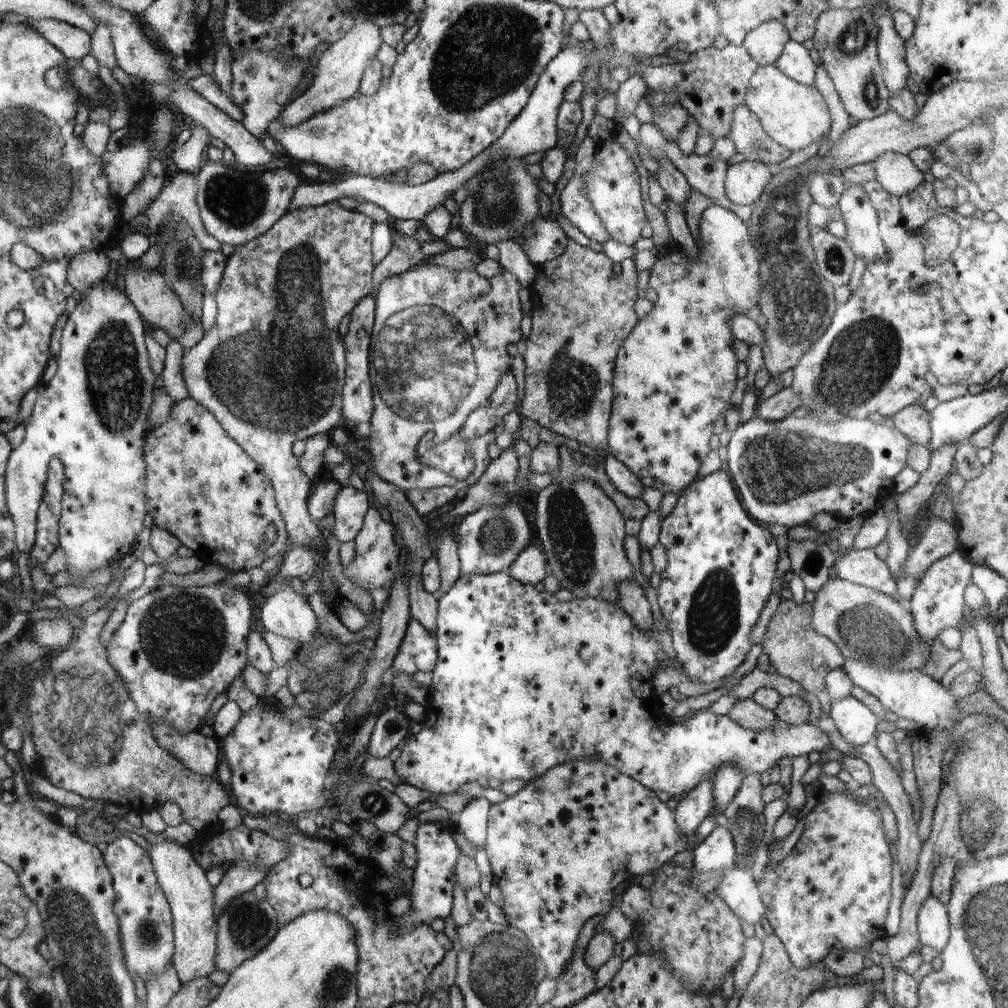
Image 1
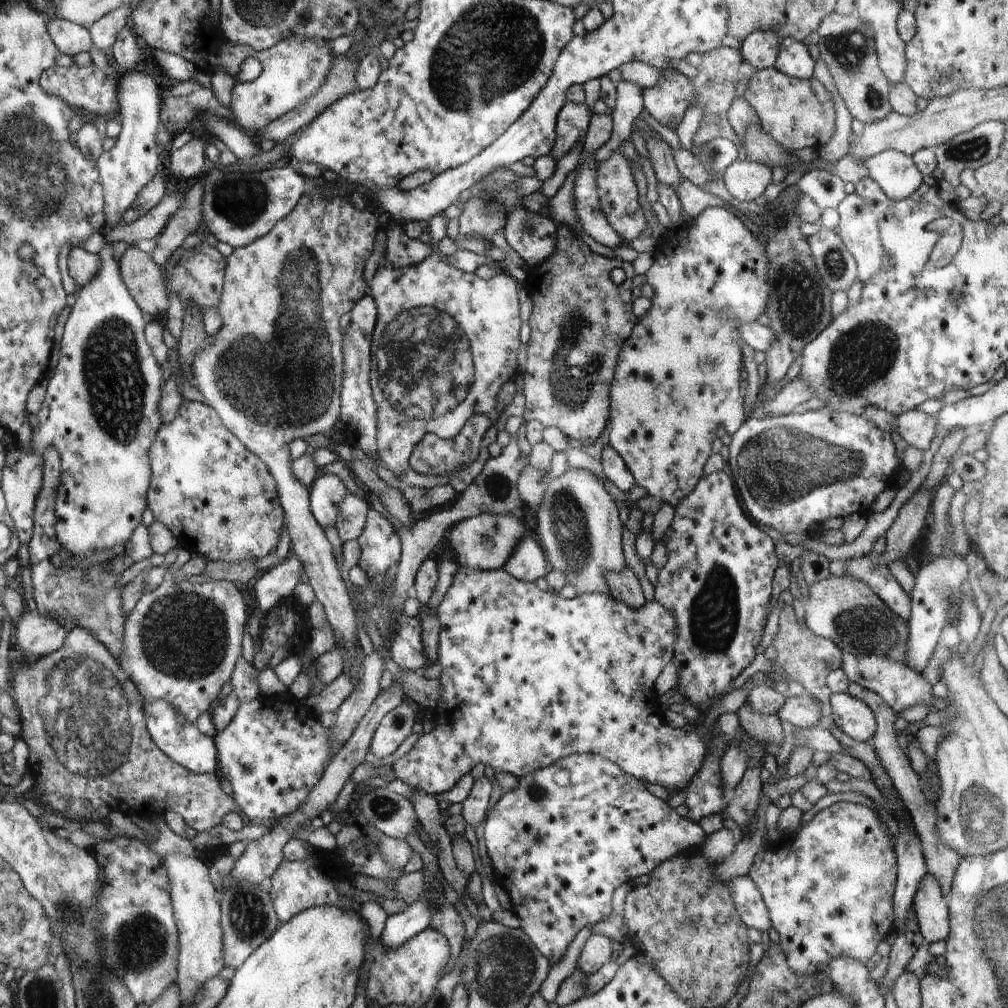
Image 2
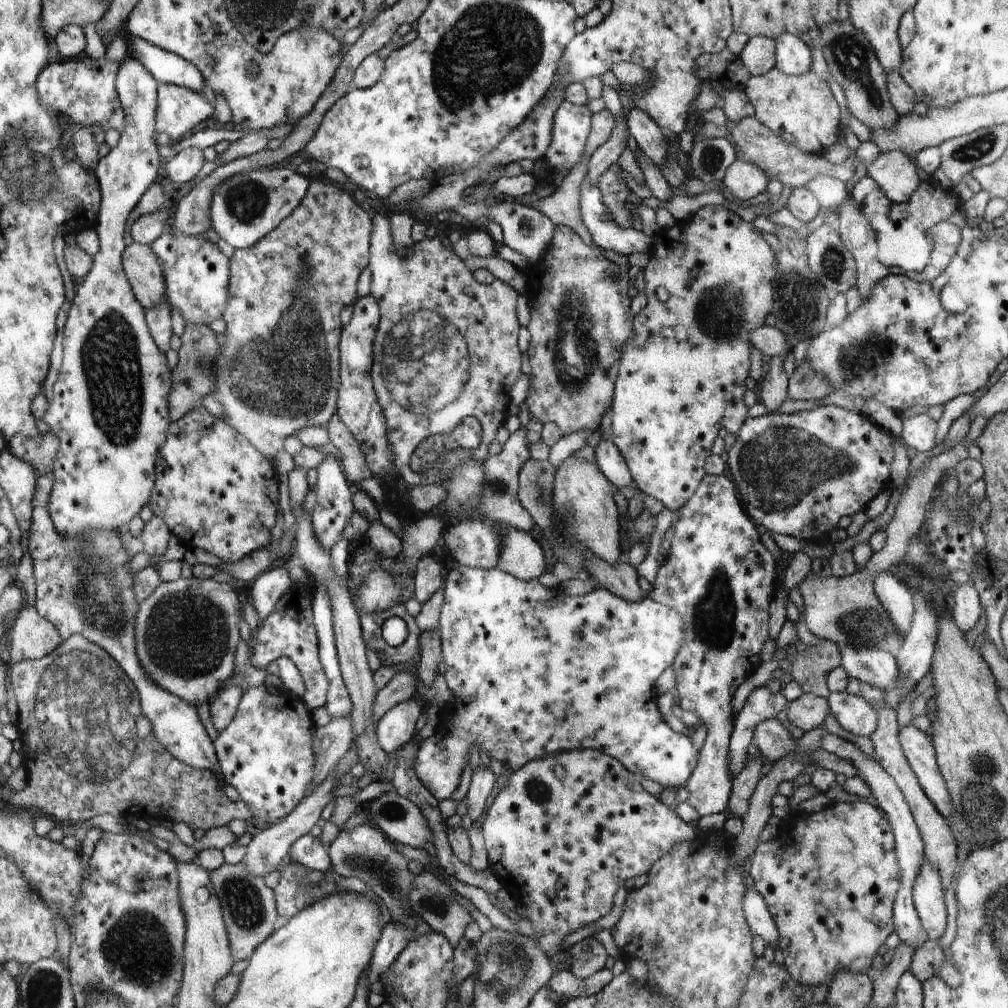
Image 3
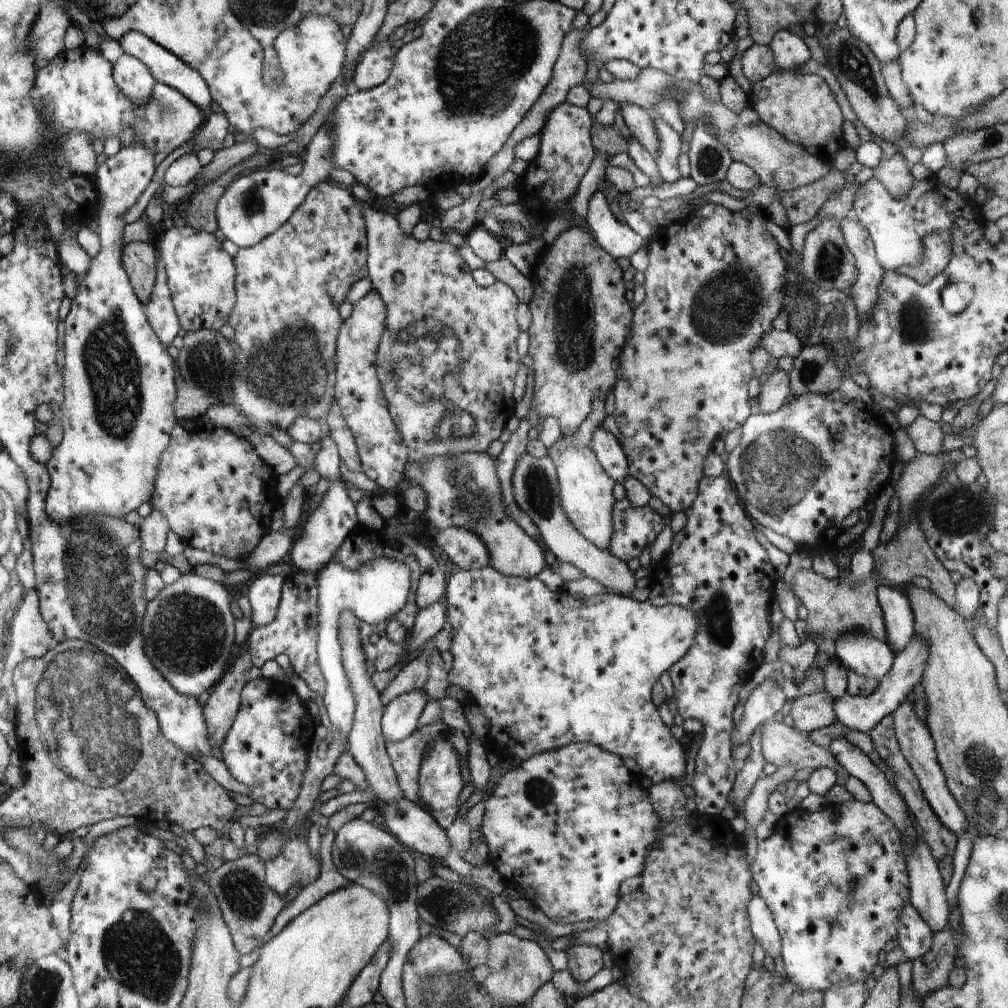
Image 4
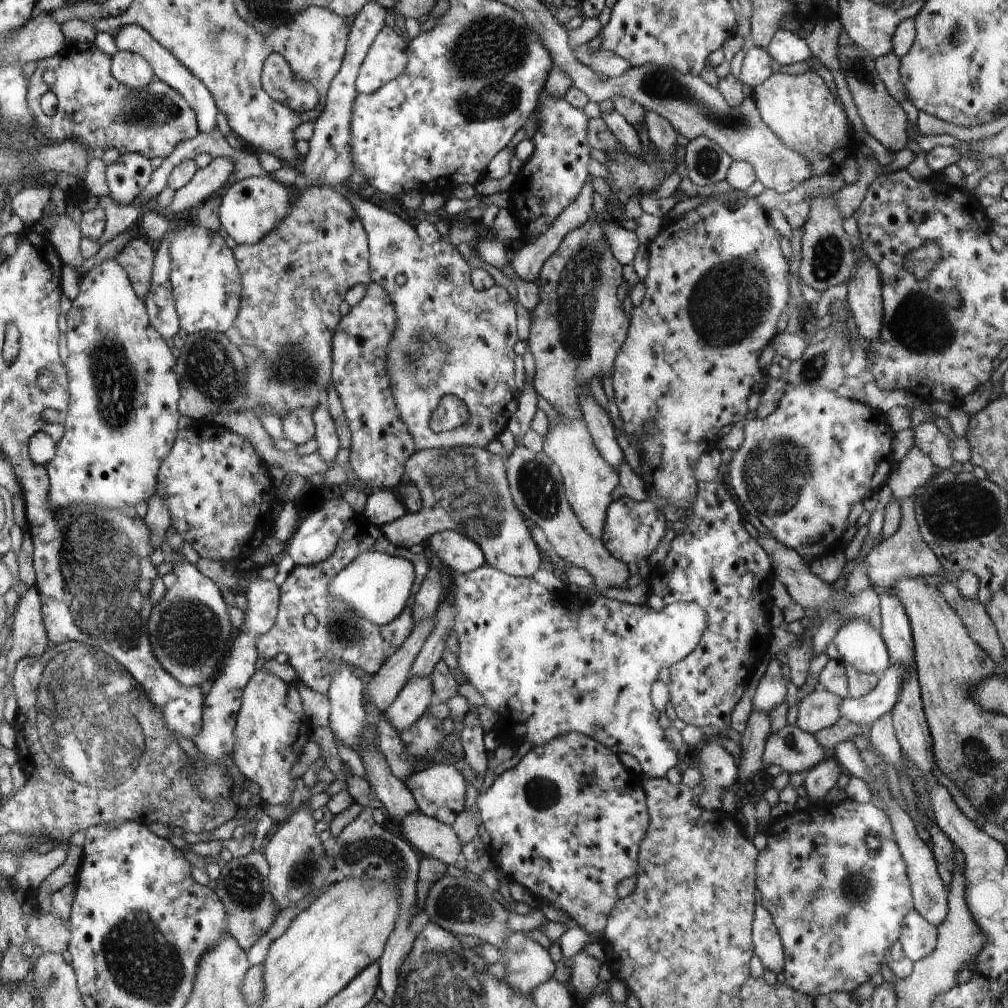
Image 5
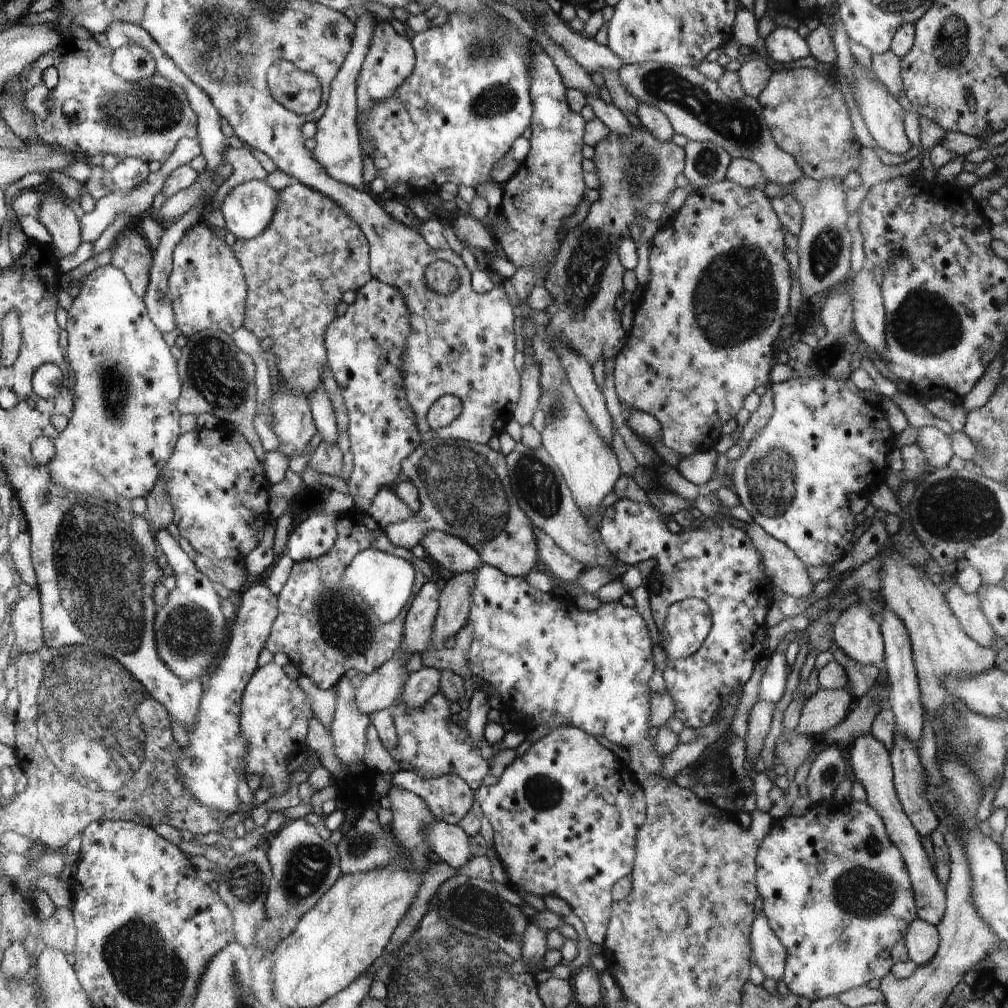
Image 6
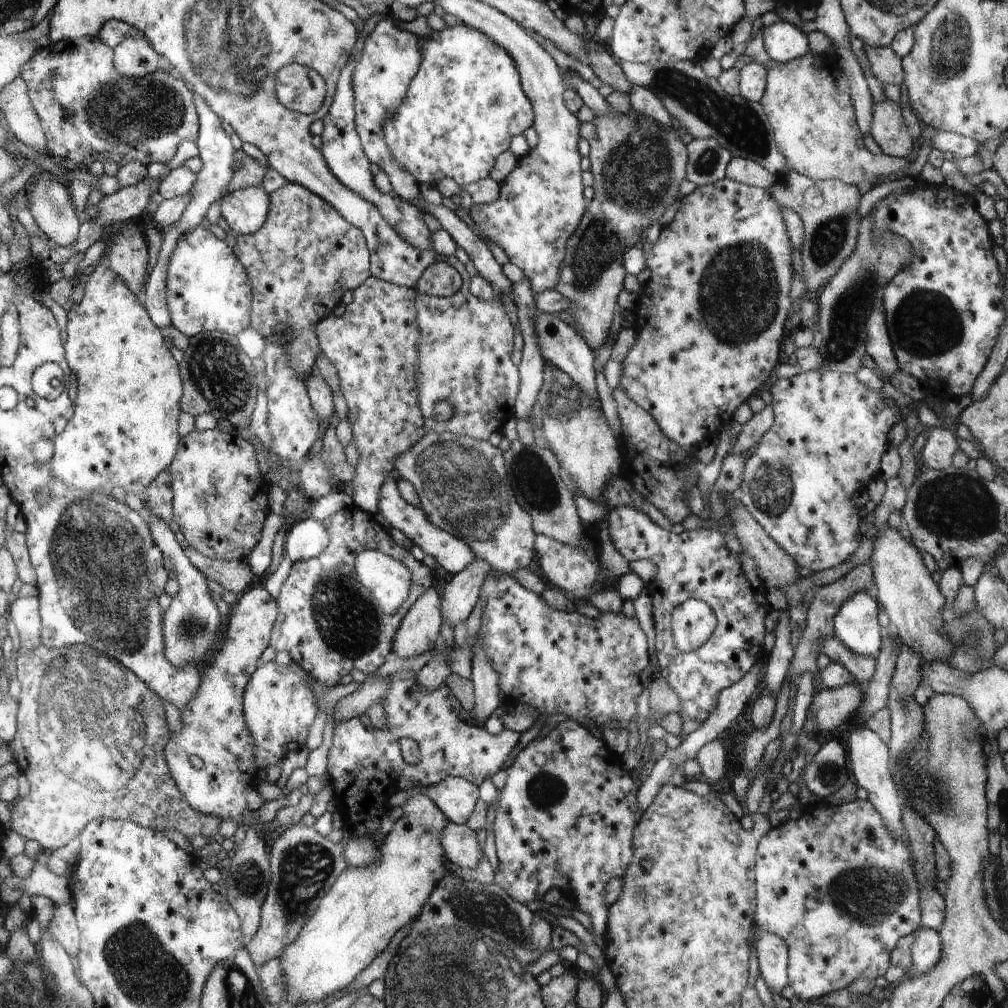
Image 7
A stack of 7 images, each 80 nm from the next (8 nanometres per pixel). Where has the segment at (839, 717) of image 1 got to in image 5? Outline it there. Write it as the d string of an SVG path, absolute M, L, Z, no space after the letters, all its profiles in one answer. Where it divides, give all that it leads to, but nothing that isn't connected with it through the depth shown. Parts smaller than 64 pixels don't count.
M894 665L886 667L878 675L877 685L868 694L857 699L848 696L840 701L841 716L850 722L870 727L882 714L891 712L894 708L902 677L901 667Z

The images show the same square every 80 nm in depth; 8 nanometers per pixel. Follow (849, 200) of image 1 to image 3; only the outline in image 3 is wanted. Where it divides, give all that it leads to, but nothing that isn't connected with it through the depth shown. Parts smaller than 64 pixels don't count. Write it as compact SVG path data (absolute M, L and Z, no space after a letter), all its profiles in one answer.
M854 200L847 202L840 209L835 227L842 237L844 246L852 253L857 270L856 288L862 302L872 294L878 280L890 274L890 269L880 264L876 258L880 246L877 234Z

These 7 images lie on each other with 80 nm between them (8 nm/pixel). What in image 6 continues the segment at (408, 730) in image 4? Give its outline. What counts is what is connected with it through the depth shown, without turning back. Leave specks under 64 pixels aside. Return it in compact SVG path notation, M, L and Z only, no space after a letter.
M422 667L408 674L400 696L409 709L422 706L439 691L440 670L434 667Z

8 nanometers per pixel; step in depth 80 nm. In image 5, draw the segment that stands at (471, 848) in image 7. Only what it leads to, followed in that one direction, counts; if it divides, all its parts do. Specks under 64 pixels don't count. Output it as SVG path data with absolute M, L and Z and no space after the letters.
M422 811L409 815L402 823L402 836L419 855L434 857L445 865L455 865L461 853L461 840L451 825L426 816Z

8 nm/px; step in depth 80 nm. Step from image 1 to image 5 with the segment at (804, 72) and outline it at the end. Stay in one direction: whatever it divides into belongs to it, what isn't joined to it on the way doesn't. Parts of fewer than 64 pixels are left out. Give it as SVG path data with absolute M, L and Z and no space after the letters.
M779 28L765 48L768 54L780 64L804 62L813 58L813 54L805 39L796 33Z

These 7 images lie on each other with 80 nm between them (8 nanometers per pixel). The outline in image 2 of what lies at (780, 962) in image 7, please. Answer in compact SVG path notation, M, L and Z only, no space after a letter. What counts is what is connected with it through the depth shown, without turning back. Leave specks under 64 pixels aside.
M746 875L734 877L730 882L734 906L746 926L761 933L768 932L773 924L767 906L754 881Z

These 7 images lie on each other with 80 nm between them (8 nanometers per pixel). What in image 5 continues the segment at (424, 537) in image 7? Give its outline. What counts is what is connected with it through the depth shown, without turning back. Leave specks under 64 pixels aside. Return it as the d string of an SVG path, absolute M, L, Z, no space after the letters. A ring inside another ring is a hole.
M374 490L367 495L364 514L369 522L381 528L408 513L395 490ZM450 529L431 535L429 547L446 566L460 574L472 572L487 562L475 541Z

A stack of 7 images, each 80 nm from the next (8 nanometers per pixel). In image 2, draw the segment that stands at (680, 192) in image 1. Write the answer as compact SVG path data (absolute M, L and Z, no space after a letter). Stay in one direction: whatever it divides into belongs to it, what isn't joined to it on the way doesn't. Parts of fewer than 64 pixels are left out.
M640 116L635 121L633 128L636 130L634 133L640 135L646 142L648 159L653 164L657 180L675 190L680 184L682 176L673 157L672 148Z

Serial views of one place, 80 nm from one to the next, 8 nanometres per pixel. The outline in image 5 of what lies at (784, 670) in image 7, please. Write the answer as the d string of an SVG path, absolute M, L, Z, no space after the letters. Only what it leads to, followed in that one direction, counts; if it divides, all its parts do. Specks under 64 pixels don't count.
M774 657L762 675L753 699L754 711L768 713L786 698L784 666Z

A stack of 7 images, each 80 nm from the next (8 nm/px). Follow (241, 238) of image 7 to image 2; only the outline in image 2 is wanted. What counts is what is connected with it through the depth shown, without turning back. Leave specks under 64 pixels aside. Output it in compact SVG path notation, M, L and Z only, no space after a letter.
M315 186L304 194L290 215L275 224L274 230L248 246L236 247L228 257L227 282L218 308L223 323L214 335L214 343L200 348L193 368L193 382L226 427L270 467L275 483L279 485L279 499L287 513L290 554L302 561L315 600L321 602L326 611L335 635L335 646L347 650L345 668L358 682L362 670L356 651L359 640L355 603L340 576L332 545L311 511L310 490L296 478L292 472L293 462L288 458L291 440L310 438L316 433L330 435L330 430L338 426L340 390L334 386L332 378L326 376L322 364L342 364L338 320L364 295L371 294L370 280L363 277L363 272L381 226L374 213L351 205L349 195L326 190L330 190L330 186Z

